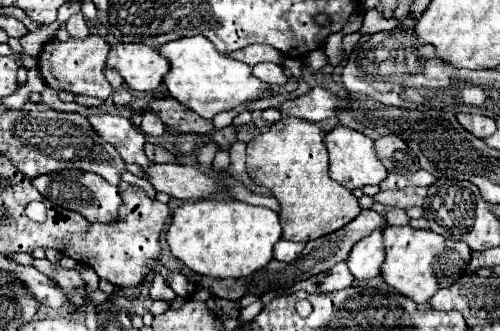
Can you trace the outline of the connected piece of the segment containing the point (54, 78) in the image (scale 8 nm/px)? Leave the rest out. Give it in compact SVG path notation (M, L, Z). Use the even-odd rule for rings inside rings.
M89 35L85 39L69 39L57 41L51 39L45 43L41 57L39 57L39 71L45 83L57 91L71 91L75 95L89 95L107 99L113 93L113 87L103 75L103 67L109 55L109 45L99 35Z

